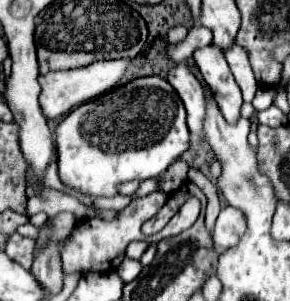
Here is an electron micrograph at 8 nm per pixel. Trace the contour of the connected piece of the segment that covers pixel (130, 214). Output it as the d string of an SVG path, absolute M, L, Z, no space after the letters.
M152 192L146 198L136 198L132 200L122 212L118 212L112 220L102 220L102 218L86 218L82 220L72 234L64 240L64 248L62 248L62 264L64 264L64 272L104 272L104 270L112 270L112 262L118 260L120 256L124 258L124 250L132 240L148 240L154 242L156 238L146 238L140 232L140 226L150 220L168 200L168 194L164 192Z

